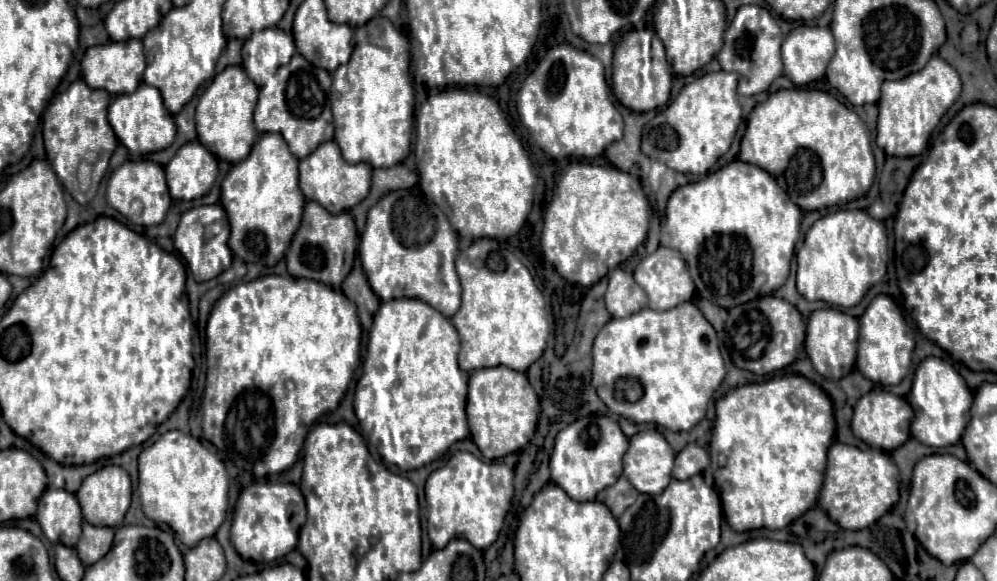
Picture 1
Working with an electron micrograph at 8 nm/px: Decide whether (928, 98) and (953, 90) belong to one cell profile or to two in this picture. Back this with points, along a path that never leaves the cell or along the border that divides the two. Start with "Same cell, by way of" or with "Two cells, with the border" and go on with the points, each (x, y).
Same cell, by way of (941, 90)

